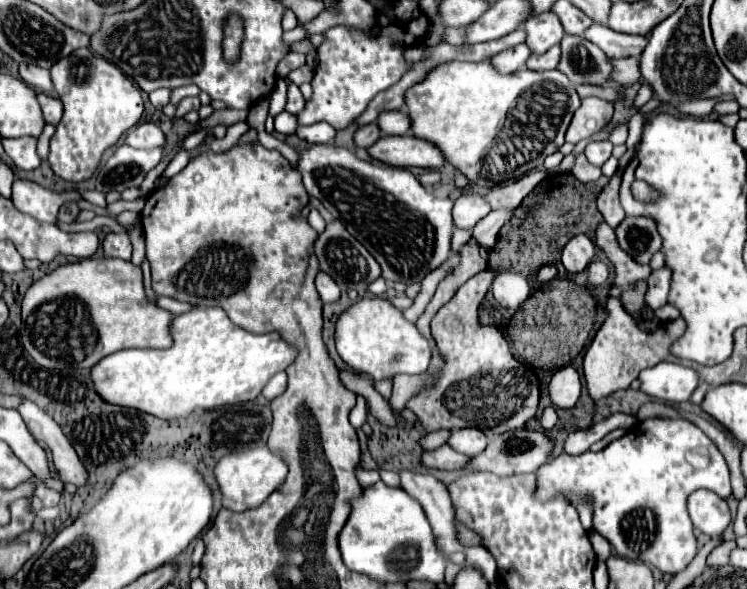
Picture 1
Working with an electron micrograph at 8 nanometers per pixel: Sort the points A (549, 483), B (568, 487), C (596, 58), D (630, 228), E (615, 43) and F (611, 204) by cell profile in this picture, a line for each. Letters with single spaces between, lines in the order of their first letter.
A B
C
D
E
F

